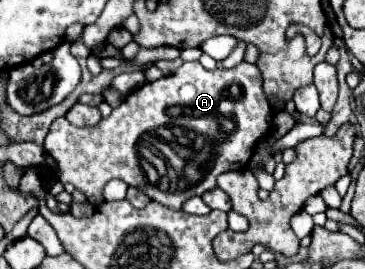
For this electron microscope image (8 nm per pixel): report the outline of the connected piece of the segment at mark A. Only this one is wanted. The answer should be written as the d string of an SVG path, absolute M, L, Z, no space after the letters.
M184 62L174 74L170 76L162 76L160 80L154 80L154 82L146 82L144 86L140 86L136 92L130 92L124 102L112 110L112 114L108 118L102 118L96 126L74 126L70 124L66 118L58 118L52 122L50 126L50 132L46 136L46 142L44 142L44 148L50 156L54 156L54 160L58 162L58 170L60 170L60 176L58 180L62 184L74 184L74 188L82 190L88 198L88 202L94 206L94 204L100 204L104 198L102 198L102 188L106 182L118 178L122 182L126 182L128 186L134 186L138 190L142 190L144 194L148 194L154 202L160 202L162 206L168 206L172 210L182 210L182 204L192 198L192 196L202 196L204 192L216 188L216 178L224 172L230 172L230 170L244 170L254 154L254 146L260 142L260 138L264 138L266 132L272 130L272 118L274 118L274 110L262 90L262 80L260 80L260 70L254 66L254 64L248 64L248 62L240 62L236 68L232 70L226 70L226 68L216 68L216 70L206 70L200 62Z

